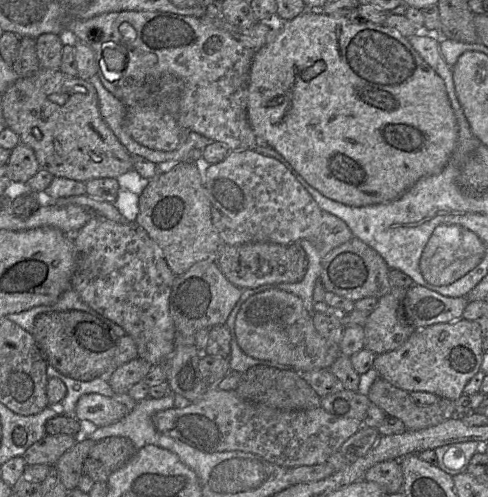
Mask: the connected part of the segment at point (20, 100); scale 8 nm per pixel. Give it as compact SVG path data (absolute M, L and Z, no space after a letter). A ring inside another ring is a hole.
M40 68L34 75L24 78L18 78L13 84L11 84L4 93L2 93L2 110L3 116L6 122L6 127L14 131L19 141L29 147L31 147L35 153L37 162L41 169L49 171L55 177L65 177L68 179L78 180L86 182L95 178L117 178L123 173L133 169L133 155L131 155L125 146L115 136L113 131L104 121L101 116L97 93L94 86L87 80L79 77L71 77L59 69Z

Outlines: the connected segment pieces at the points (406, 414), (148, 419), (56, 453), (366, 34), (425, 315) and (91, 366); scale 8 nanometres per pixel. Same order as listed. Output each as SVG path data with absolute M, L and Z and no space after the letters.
M380 376L372 383L368 398L387 416L400 419L409 431L429 428L456 416L455 400L440 398L429 406L419 406L412 400L410 392L395 387Z
M173 393L160 399L148 397L138 401L120 421L105 427L86 427L82 436L96 442L107 437L126 437L134 443L136 450L151 443L160 443L164 435L156 430L153 416L159 411L173 408L174 403Z
M65 434L45 435L28 447L22 458L26 465L46 464L54 466L59 458L76 444L78 438Z
M306 10L294 19L288 21L282 21L276 17L274 21L266 23L272 24L272 39L255 52L250 67L247 92L248 121L259 143L263 143L277 151L310 186L315 188L323 196L345 205L354 207L375 205L398 199L418 180L437 174L446 166L457 145L458 131L455 113L451 106L443 79L423 60L419 53L413 48L408 38L404 37L396 29L387 27L384 24L377 25L372 22L362 21L357 17L332 16L325 14L323 10Z
M421 285L408 288L403 299L405 317L415 329L463 318L467 304L467 297L446 297Z
M68 310L40 314L34 320L32 336L47 364L66 377L92 381L109 377L116 368L117 335L105 322L87 312Z

